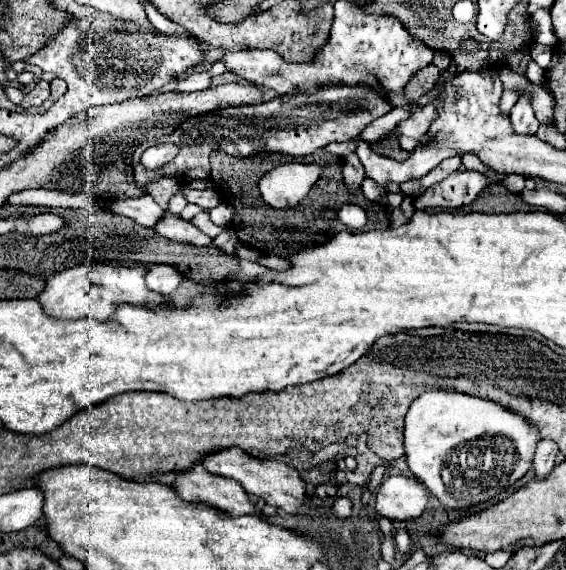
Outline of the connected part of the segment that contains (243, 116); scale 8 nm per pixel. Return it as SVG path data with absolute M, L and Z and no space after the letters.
M328 86L320 88L314 94L296 94L296 96L282 96L266 104L256 106L236 106L226 110L206 112L202 116L192 116L184 124L180 124L172 134L170 142L180 148L178 156L158 168L158 170L144 170L140 162L142 152L134 152L134 182L140 190L150 184L150 180L160 178L176 178L180 184L188 184L196 178L210 176L208 154L210 152L224 152L232 158L246 158L260 152L282 152L290 156L308 156L316 152L316 148L324 148L328 142L348 142L354 140L372 120L390 112L390 102L382 100L374 90L364 86Z

